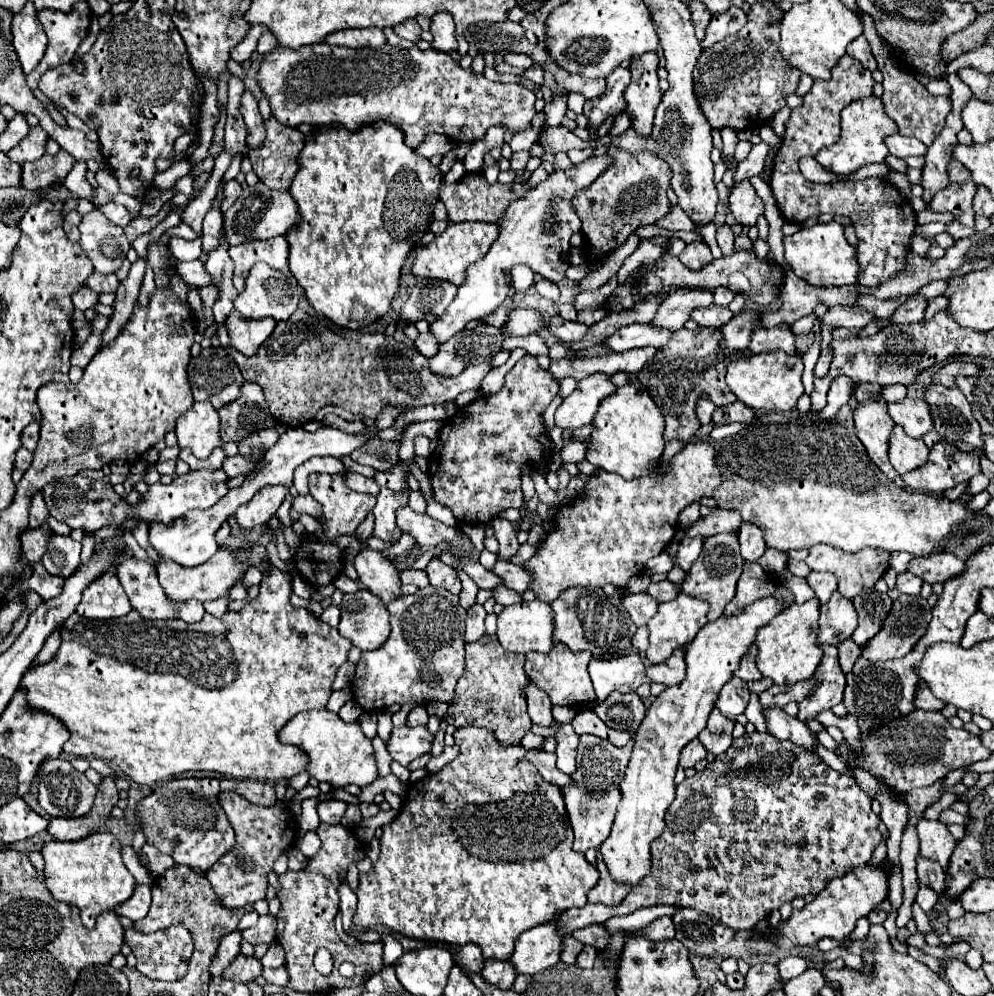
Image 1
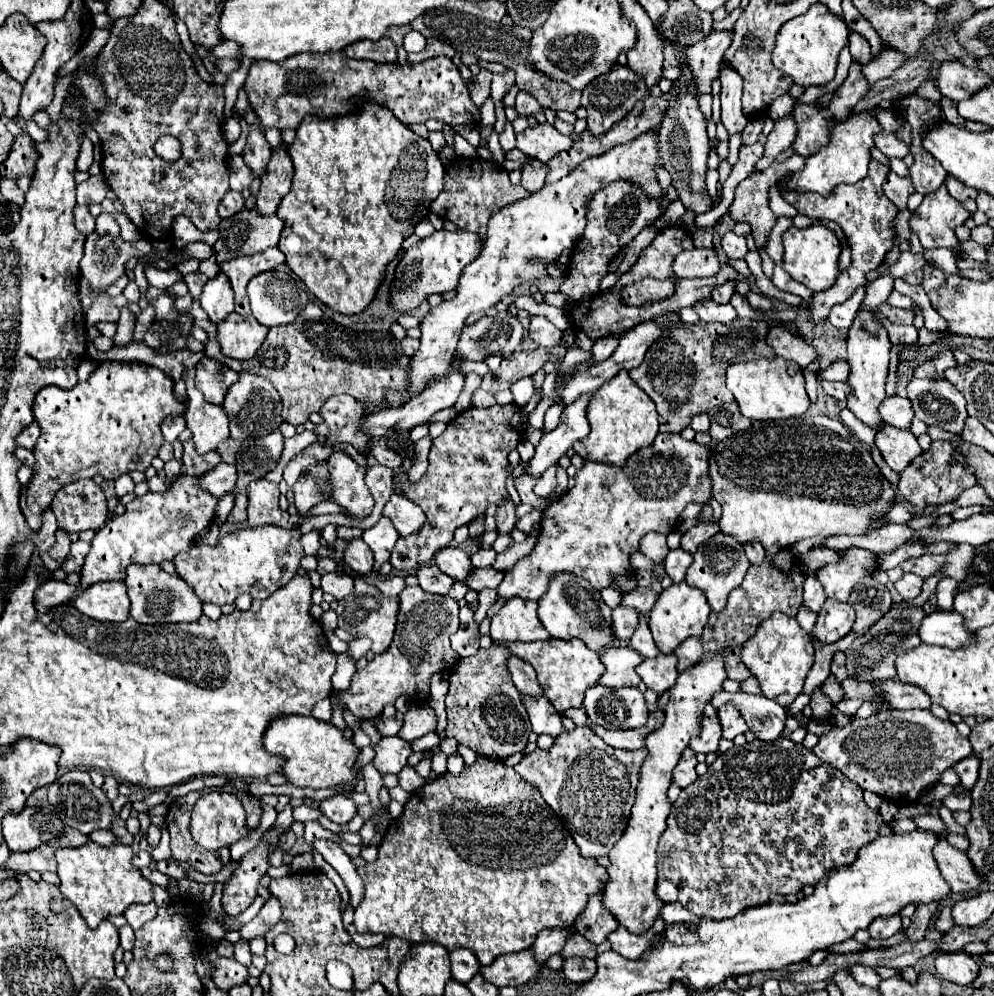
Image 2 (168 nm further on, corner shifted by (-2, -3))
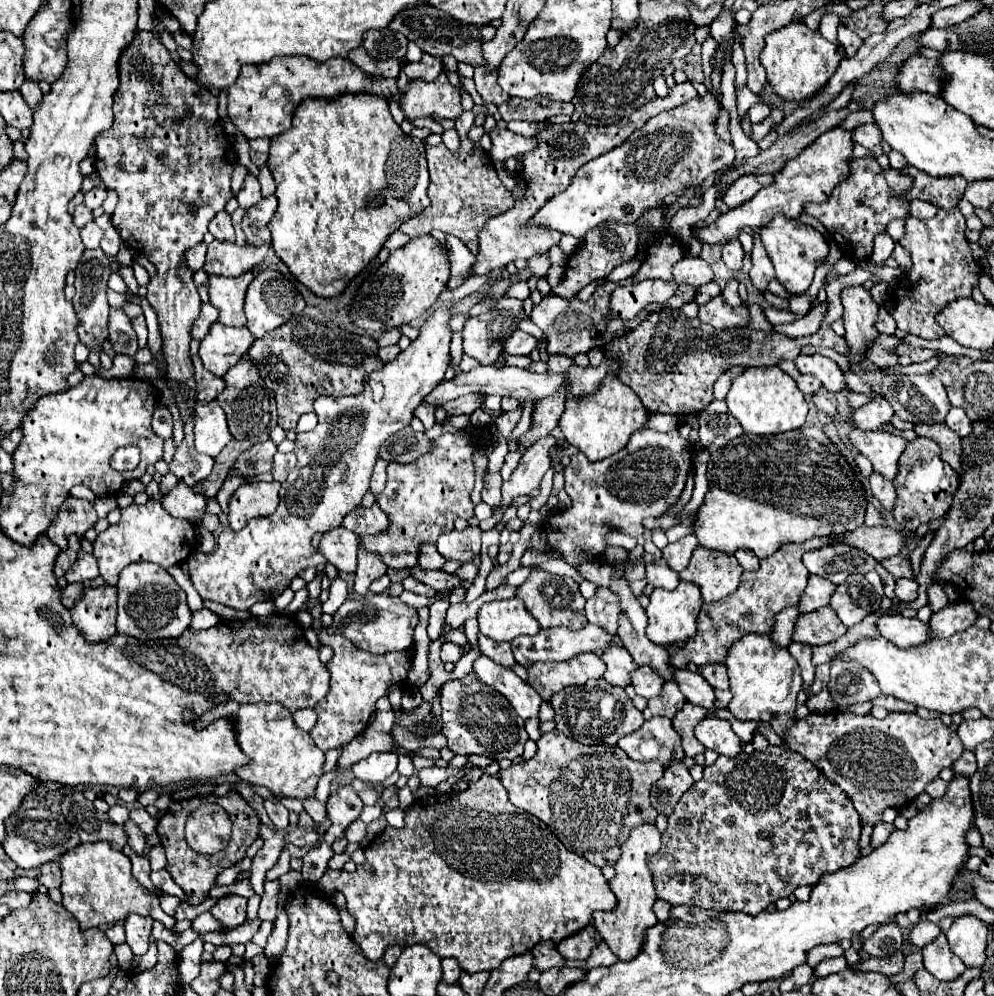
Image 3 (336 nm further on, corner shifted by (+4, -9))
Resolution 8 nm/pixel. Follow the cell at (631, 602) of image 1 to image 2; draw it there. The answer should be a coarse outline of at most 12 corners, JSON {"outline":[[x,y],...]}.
{"outline":[[628,606],[612,610],[612,630],[618,640],[630,640],[640,612]]}

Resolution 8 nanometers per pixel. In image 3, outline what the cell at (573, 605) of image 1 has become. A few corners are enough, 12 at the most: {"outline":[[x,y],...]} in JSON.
{"outline":[[542,568],[516,588],[542,628],[582,628],[578,582]]}

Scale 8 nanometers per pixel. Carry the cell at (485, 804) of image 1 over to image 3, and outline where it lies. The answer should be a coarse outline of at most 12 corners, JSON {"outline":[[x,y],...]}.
{"outline":[[496,776],[328,870],[380,960],[468,974],[616,908]]}

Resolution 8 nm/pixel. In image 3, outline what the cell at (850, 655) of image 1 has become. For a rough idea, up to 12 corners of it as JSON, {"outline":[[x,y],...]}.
{"outline":[[830,662],[818,664],[810,692],[818,694],[826,688]]}

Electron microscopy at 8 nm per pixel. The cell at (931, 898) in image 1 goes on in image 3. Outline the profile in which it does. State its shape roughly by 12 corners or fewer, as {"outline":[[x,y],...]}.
{"outline":[[944,934],[922,948],[924,968],[938,980],[966,970]]}

